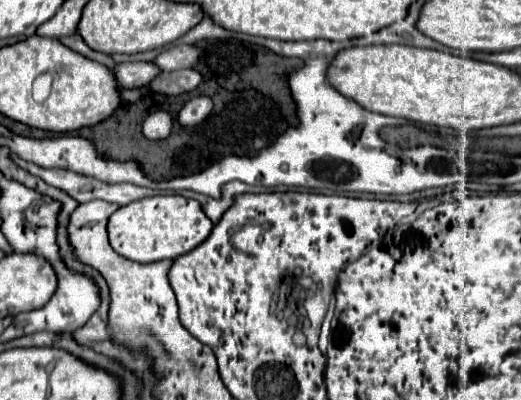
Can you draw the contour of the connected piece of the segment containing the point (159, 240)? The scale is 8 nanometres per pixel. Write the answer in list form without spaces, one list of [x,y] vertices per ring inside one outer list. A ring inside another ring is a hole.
[[[182,195],[146,197],[134,201],[112,213],[108,221],[108,237],[112,249],[122,257],[138,263],[176,259],[184,253],[190,253],[200,243],[204,243],[204,239],[208,239],[212,229],[214,223],[204,215],[200,203]]]

